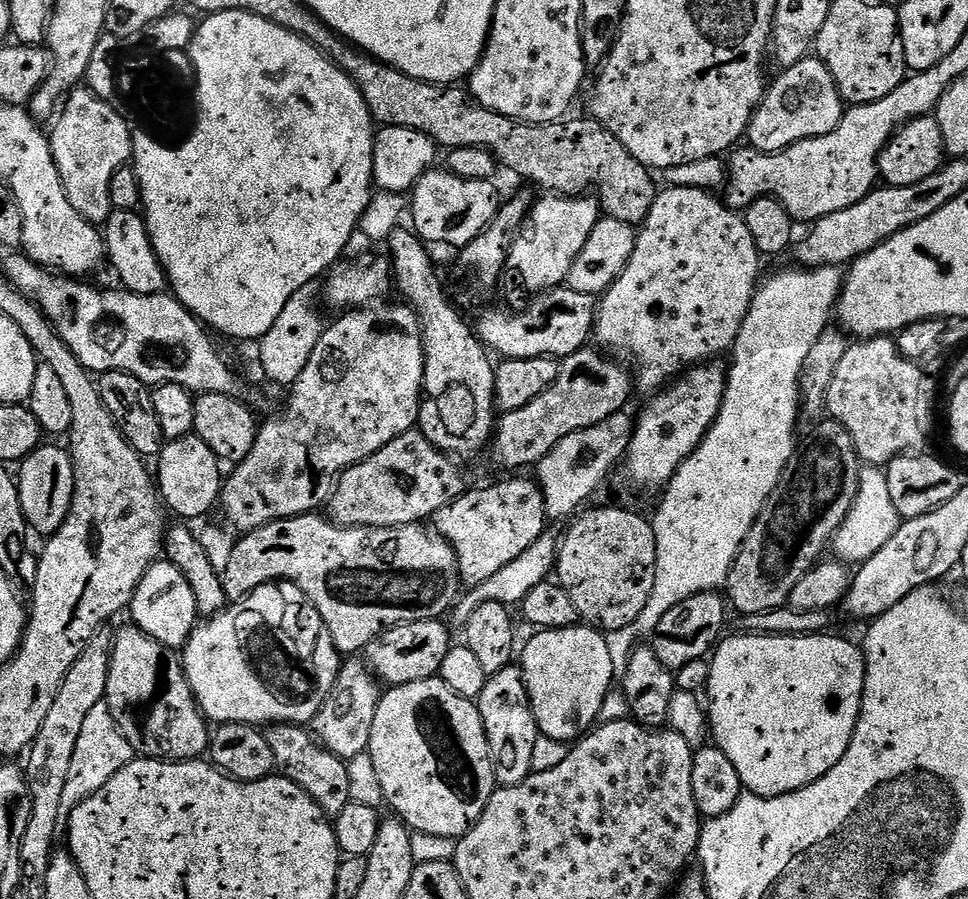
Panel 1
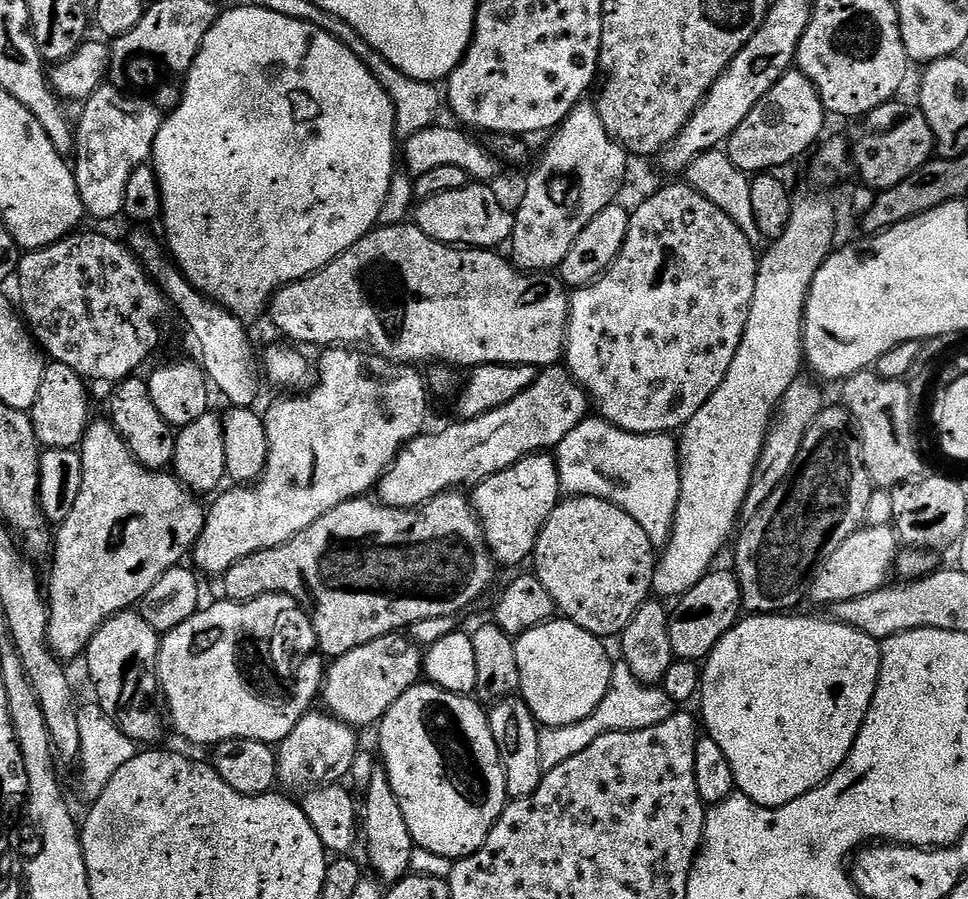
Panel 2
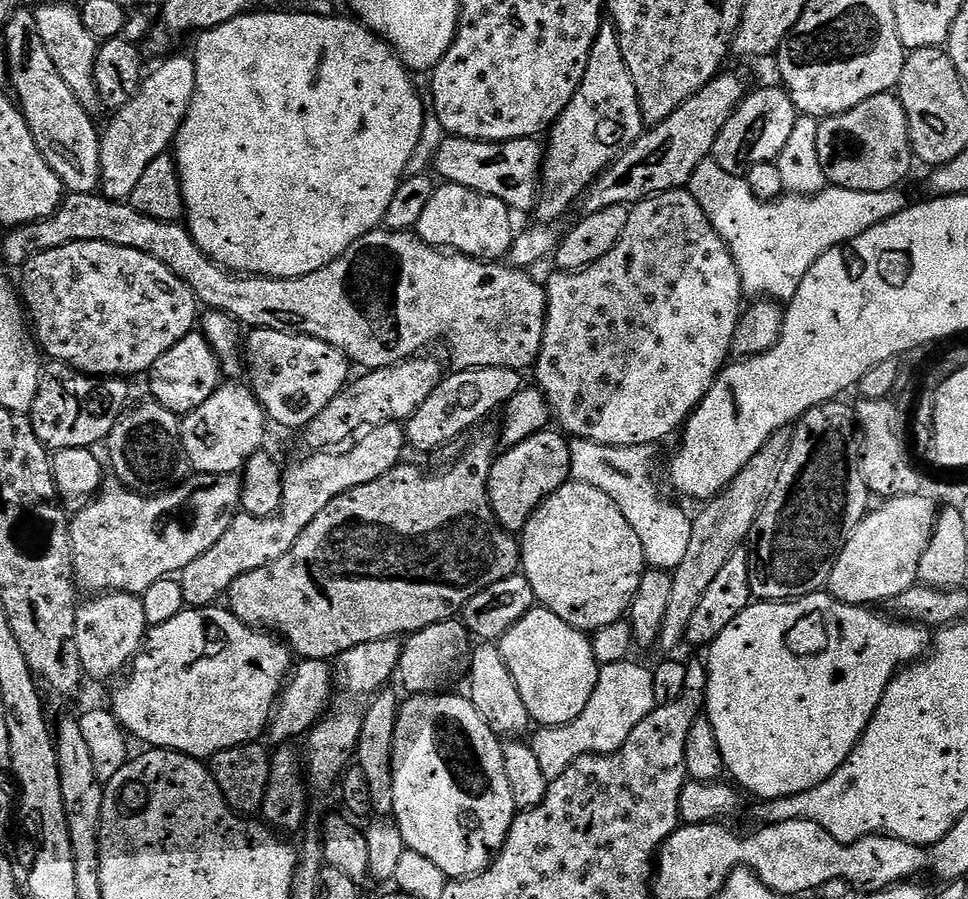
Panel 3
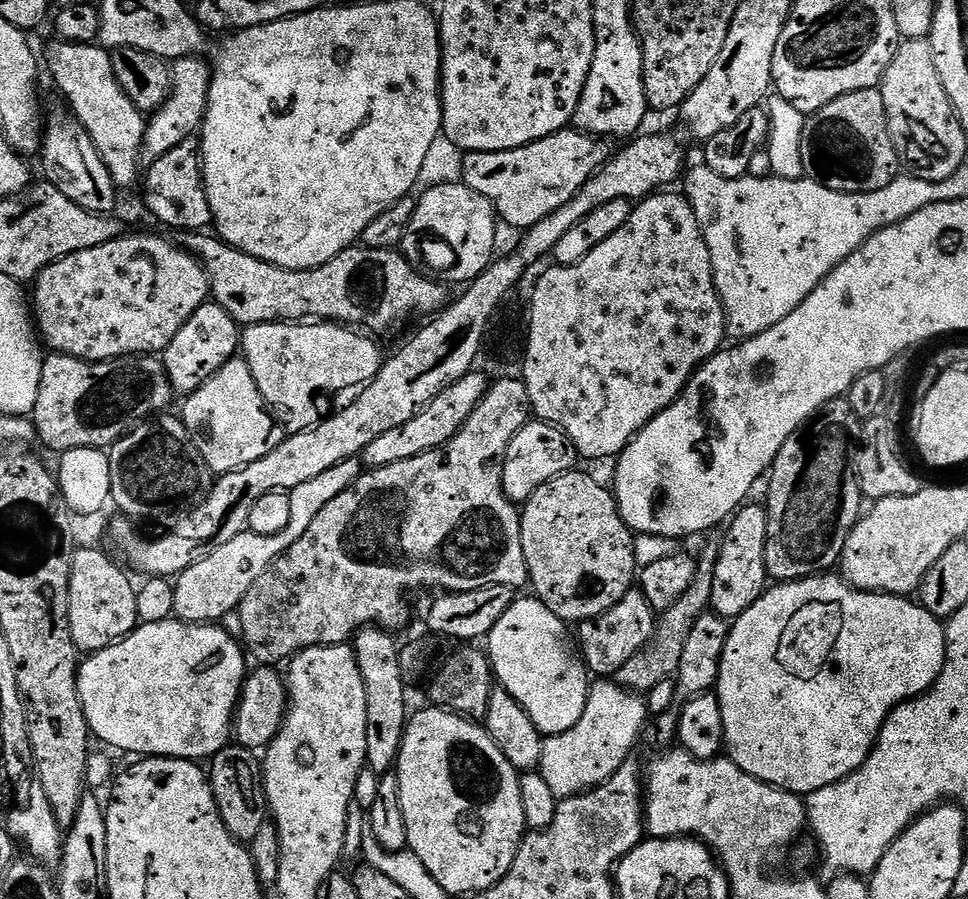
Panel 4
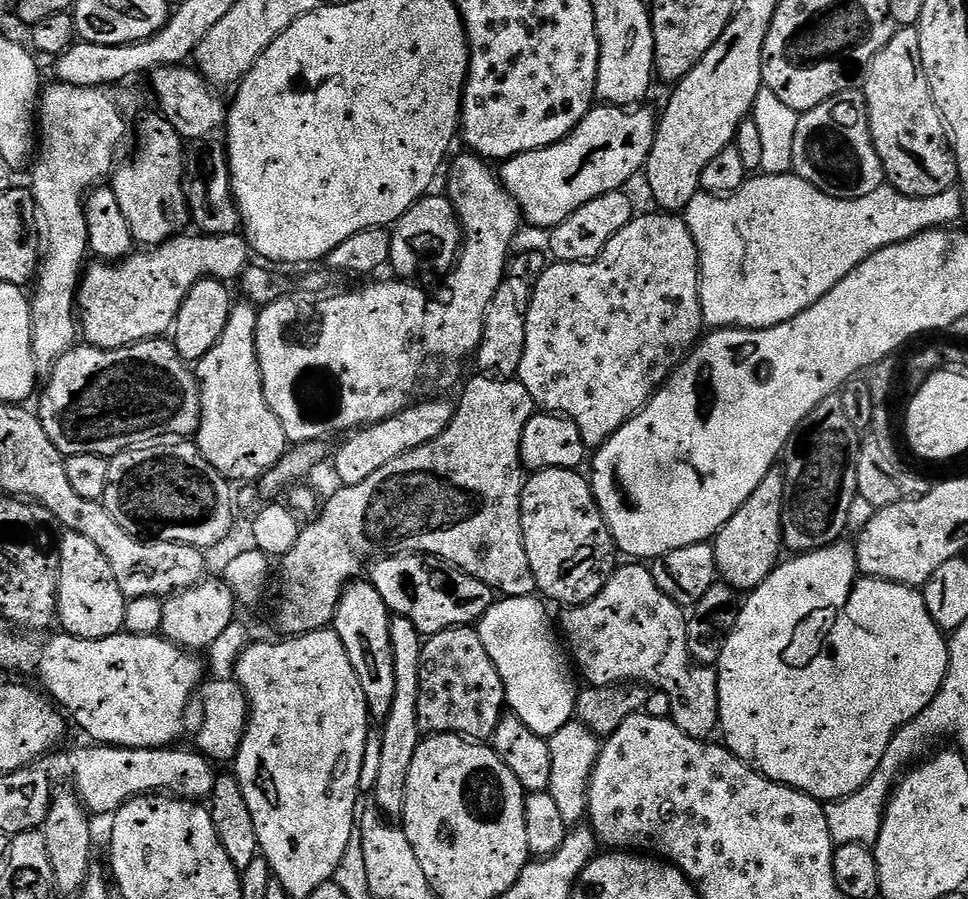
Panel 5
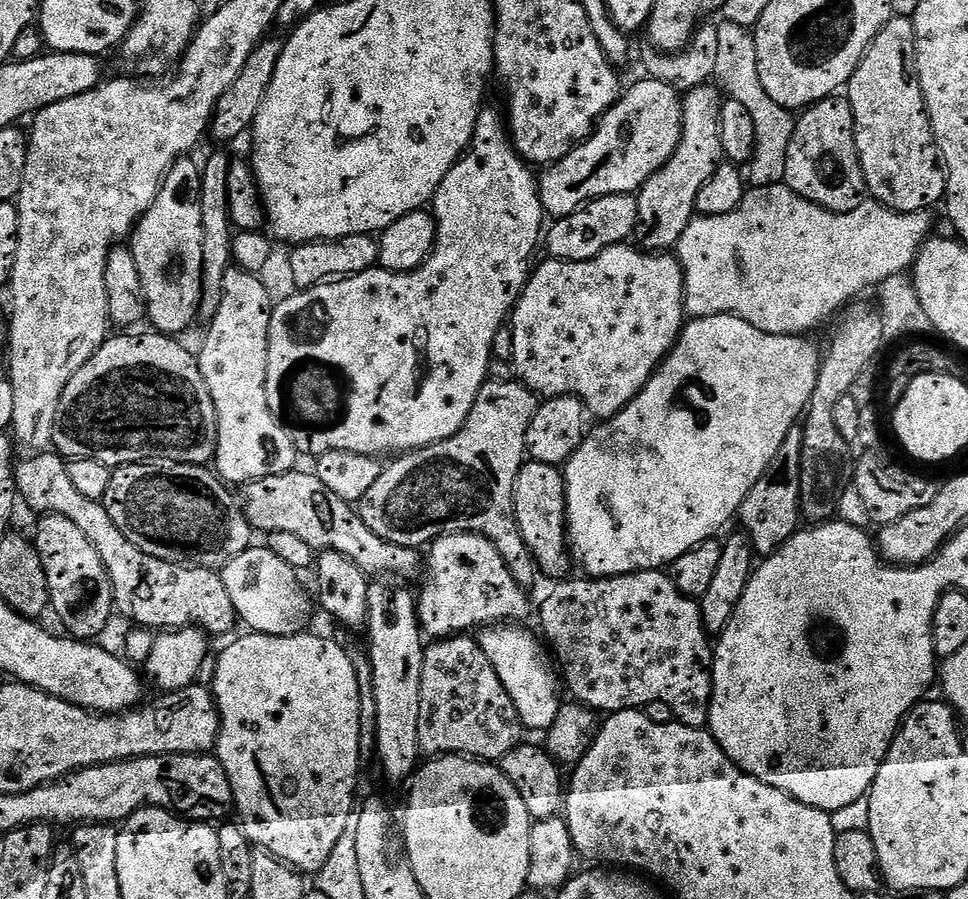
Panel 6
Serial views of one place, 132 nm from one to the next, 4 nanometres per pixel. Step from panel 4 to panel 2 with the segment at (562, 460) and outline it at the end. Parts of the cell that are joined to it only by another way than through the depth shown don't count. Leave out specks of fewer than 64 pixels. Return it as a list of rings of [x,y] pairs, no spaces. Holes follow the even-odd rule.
[[[548,454],[528,456],[475,485],[470,499],[497,565],[512,568],[527,561],[535,552],[538,534],[542,526],[546,526],[546,518],[550,518],[562,499],[556,461]]]

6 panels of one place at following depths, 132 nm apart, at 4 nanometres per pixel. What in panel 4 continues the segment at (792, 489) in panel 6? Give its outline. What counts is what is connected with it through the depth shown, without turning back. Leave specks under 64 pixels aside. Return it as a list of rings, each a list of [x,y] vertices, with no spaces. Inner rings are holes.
[[[763,503],[743,505],[731,517],[727,525],[728,533],[724,541],[718,544],[718,555],[714,566],[714,590],[712,591],[711,611],[732,622],[741,616],[758,598],[764,595],[770,584],[766,570],[766,526],[768,525],[768,509]]]

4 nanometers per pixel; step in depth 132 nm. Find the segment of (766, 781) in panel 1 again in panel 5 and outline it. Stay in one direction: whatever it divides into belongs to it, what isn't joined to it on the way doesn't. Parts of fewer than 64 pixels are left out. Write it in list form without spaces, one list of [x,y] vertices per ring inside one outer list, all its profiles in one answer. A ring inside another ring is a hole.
[[[837,542],[788,558],[792,560],[785,559],[777,564],[775,570],[756,589],[747,593],[746,599],[740,605],[740,612],[736,615],[734,630],[726,638],[716,674],[720,703],[719,731],[725,732],[722,737],[724,747],[729,748],[742,763],[767,780],[784,784],[788,788],[797,788],[821,802],[846,798],[862,790],[862,786],[870,782],[874,770],[878,770],[886,754],[886,746],[890,746],[897,730],[918,718],[918,714],[922,714],[922,710],[926,710],[926,706],[934,702],[948,673],[948,640],[934,618],[930,618],[930,610],[926,610],[923,595],[917,589],[907,588],[904,584],[864,575],[856,564],[855,547],[851,543],[844,543]]]

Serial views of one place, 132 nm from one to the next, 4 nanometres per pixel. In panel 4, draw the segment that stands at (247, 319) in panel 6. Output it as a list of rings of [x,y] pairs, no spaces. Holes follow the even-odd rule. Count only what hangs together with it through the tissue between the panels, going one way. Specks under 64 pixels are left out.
[[[244,359],[227,360],[222,366],[222,370],[215,372],[198,391],[191,393],[185,400],[188,401],[185,402],[184,413],[182,413],[184,428],[188,432],[188,437],[194,442],[198,454],[202,454],[209,472],[213,474],[233,472],[239,468],[244,468],[250,462],[258,462],[268,453],[274,440],[272,437],[273,413],[264,403],[262,394],[258,390]]]

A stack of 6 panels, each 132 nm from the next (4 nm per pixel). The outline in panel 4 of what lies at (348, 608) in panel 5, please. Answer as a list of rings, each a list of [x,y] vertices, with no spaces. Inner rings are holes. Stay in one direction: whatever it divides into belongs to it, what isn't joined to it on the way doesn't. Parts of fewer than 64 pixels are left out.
[[[369,626],[360,629],[354,637],[356,650],[356,661],[358,670],[362,674],[362,680],[366,686],[366,758],[367,767],[377,774],[388,774],[395,769],[396,755],[400,753],[404,728],[410,719],[410,707],[408,700],[404,697],[404,684],[406,680],[400,669],[400,648],[391,631]]]

